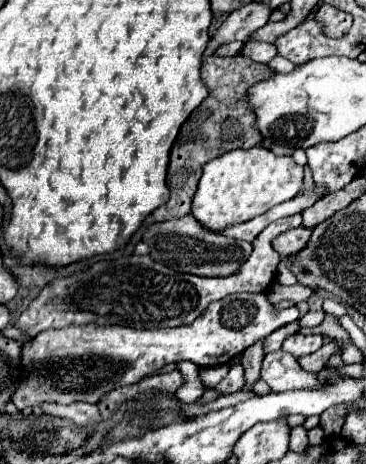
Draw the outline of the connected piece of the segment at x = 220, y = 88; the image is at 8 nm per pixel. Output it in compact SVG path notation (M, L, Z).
M234 55L234 57L206 57L202 63L202 79L210 89L210 95L200 103L198 109L192 111L188 121L182 125L178 139L170 153L166 185L170 189L170 199L166 205L154 209L146 223L168 221L174 217L182 217L190 213L192 197L196 193L198 179L202 175L204 163L220 157L230 149L250 149L260 143L260 131L256 127L256 113L248 103L248 89L258 81L266 81L274 75L270 67L264 63L256 63L250 57Z

